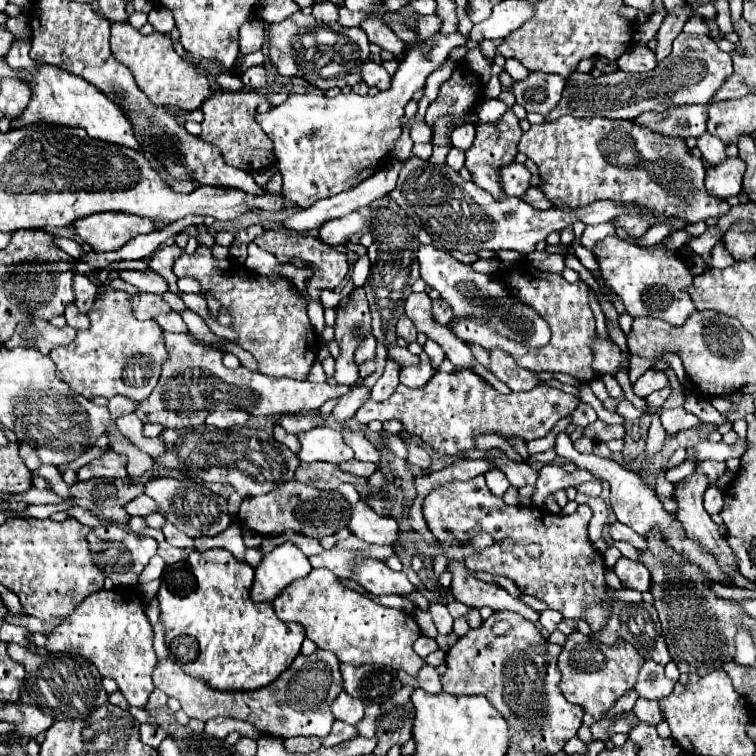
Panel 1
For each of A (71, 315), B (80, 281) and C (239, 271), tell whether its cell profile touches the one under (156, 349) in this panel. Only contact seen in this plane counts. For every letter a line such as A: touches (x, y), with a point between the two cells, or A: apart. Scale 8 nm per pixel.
A: touches (89, 324)
B: touches (94, 301)
C: apart

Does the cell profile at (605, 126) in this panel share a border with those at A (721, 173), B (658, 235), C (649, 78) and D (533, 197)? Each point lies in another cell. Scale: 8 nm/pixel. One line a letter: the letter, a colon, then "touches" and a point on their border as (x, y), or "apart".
A: touches (706, 187)
B: touches (648, 229)
C: touches (591, 116)
D: touches (546, 196)

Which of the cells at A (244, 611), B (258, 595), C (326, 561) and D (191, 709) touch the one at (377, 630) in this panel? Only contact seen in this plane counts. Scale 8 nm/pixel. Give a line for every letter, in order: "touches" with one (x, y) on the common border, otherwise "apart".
A: touches (286, 621)
B: touches (291, 582)
C: touches (327, 569)
D: touches (330, 652)

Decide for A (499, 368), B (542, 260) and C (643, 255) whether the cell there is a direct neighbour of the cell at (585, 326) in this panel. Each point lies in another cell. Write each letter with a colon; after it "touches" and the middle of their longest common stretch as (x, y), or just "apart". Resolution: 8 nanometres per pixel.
A: touches (514, 359)
B: touches (544, 270)
C: apart

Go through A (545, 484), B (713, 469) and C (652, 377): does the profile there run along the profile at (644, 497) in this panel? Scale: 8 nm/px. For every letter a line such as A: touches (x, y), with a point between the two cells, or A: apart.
A: touches (589, 471)
B: apart
C: apart

